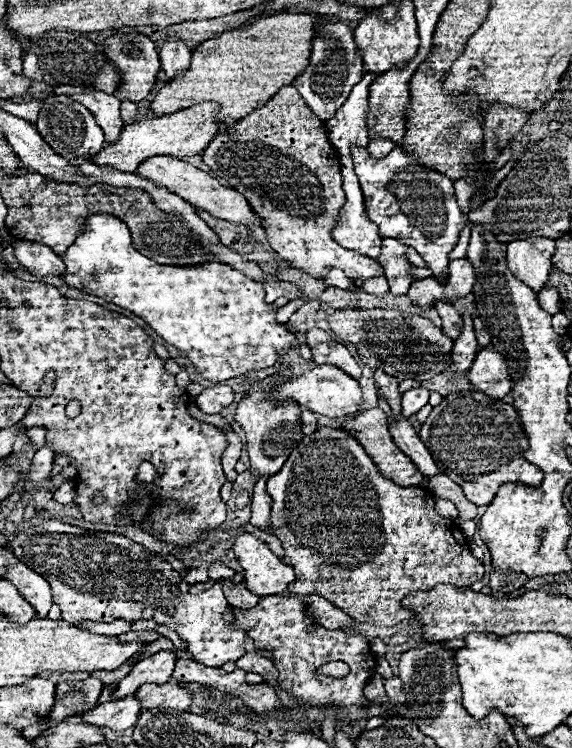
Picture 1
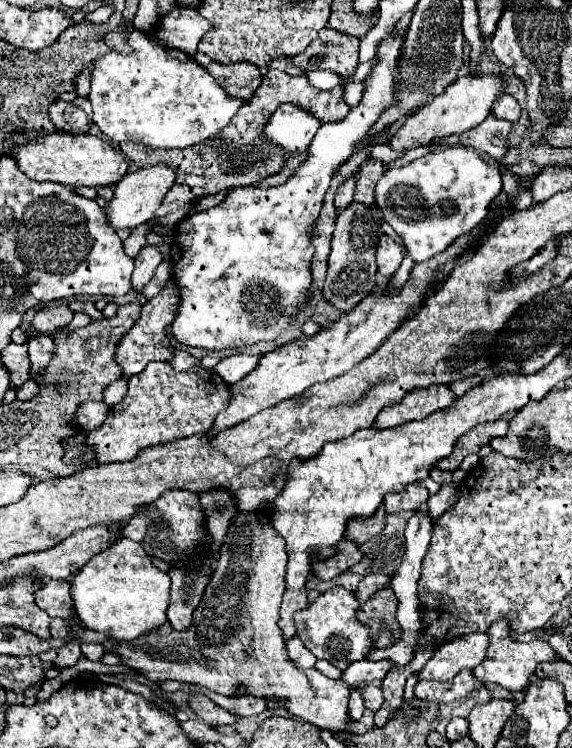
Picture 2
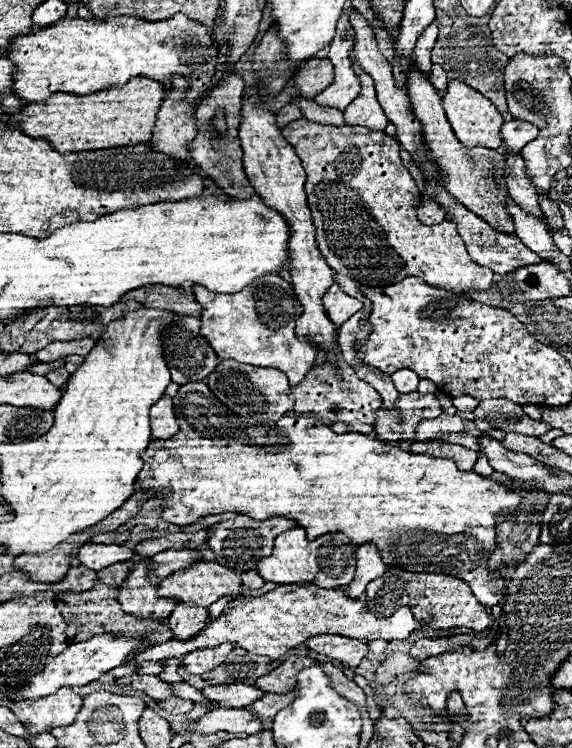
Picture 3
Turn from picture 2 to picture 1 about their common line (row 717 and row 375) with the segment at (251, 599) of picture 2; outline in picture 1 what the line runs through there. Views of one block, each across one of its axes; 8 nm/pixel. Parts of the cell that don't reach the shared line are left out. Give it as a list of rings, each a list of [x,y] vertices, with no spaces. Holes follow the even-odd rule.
[[[318,364],[316,368],[300,374],[300,376],[292,376],[286,382],[282,382],[280,386],[274,388],[272,398],[276,402],[288,402],[294,400],[300,406],[306,406],[308,410],[316,412],[316,414],[324,414],[330,418],[338,418],[344,414],[354,414],[354,412],[362,412],[364,410],[364,400],[362,400],[362,390],[358,386],[358,382],[354,378],[350,378],[346,372],[342,372],[336,366],[330,364]]]

